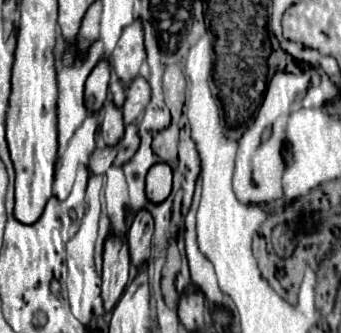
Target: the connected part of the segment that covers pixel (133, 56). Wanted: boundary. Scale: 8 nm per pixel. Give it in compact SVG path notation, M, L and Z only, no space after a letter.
M135 19L123 29L119 43L111 55L111 67L119 75L119 79L129 85L137 77L139 67L145 59L147 53L143 47L143 25L141 19Z

